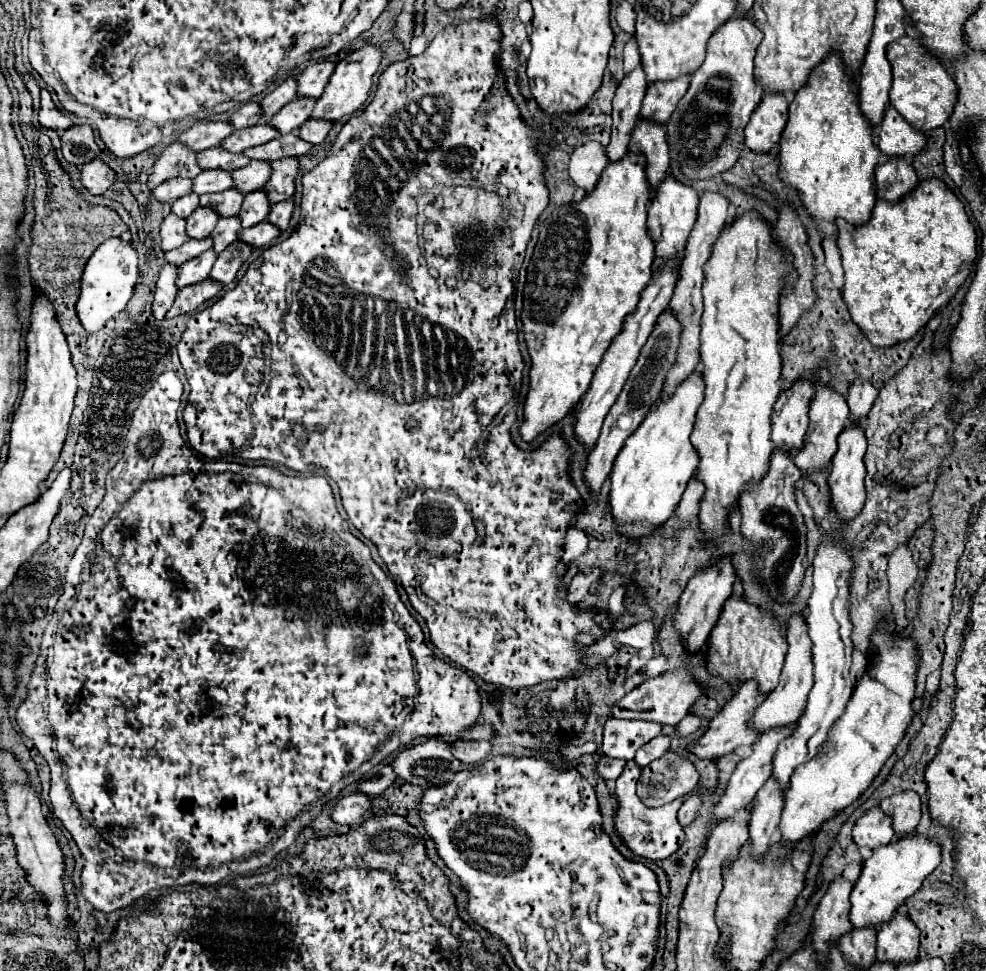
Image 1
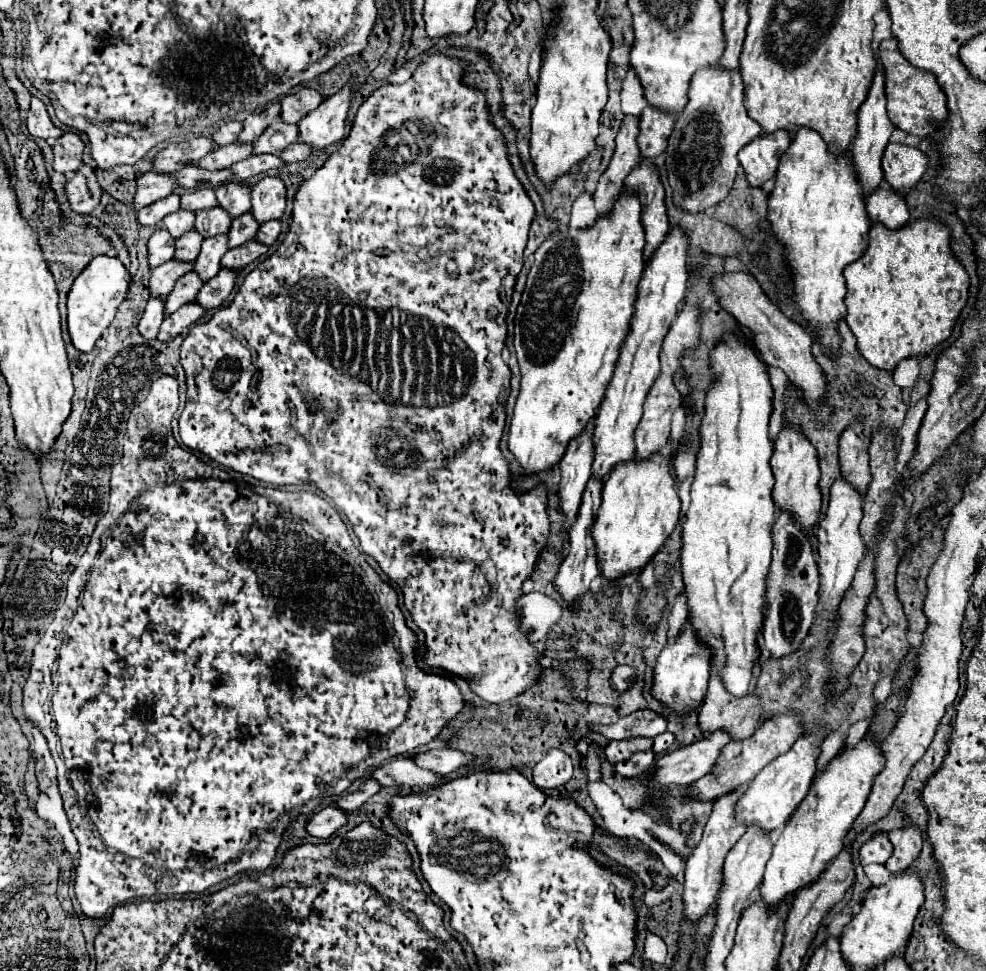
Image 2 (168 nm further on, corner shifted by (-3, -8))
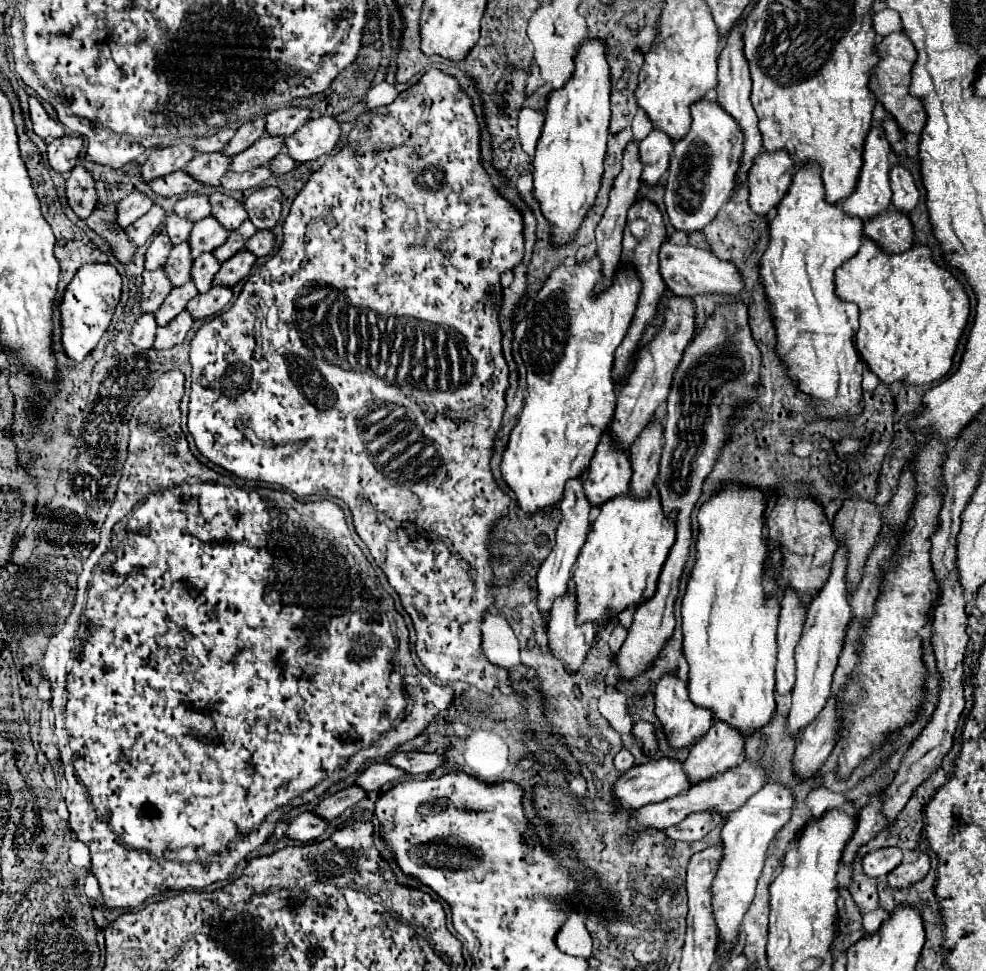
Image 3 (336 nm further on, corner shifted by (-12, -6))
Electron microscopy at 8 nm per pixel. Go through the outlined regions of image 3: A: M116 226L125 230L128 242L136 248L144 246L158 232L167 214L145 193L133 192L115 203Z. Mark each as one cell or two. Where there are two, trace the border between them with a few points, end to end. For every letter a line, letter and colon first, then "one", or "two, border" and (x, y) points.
A: two, border (153, 206), (138, 218), (124, 229)

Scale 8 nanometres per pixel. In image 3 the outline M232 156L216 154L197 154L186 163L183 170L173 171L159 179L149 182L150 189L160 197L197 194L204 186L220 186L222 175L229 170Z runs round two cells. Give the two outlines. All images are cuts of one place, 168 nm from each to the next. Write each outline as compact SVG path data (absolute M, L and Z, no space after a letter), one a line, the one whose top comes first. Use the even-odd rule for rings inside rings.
M197 154L195 158L186 163L183 170L185 174L190 175L192 179L205 186L220 186L222 175L229 170L229 164L232 156L216 154Z
M184 170L173 171L159 179L149 182L150 189L160 197L172 197L174 195L197 194L204 189L204 184L195 181Z

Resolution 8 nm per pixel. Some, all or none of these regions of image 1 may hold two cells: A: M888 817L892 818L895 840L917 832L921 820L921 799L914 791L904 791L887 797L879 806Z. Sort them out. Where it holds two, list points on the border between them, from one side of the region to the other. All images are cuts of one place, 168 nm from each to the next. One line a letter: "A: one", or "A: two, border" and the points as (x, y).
A: one

